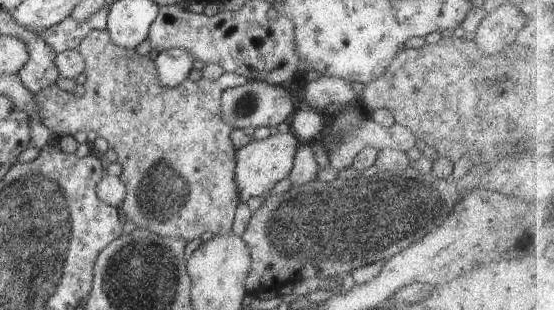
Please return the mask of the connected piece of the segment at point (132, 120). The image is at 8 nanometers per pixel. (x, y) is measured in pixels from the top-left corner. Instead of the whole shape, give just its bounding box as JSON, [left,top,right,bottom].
[35,29,247,242]

